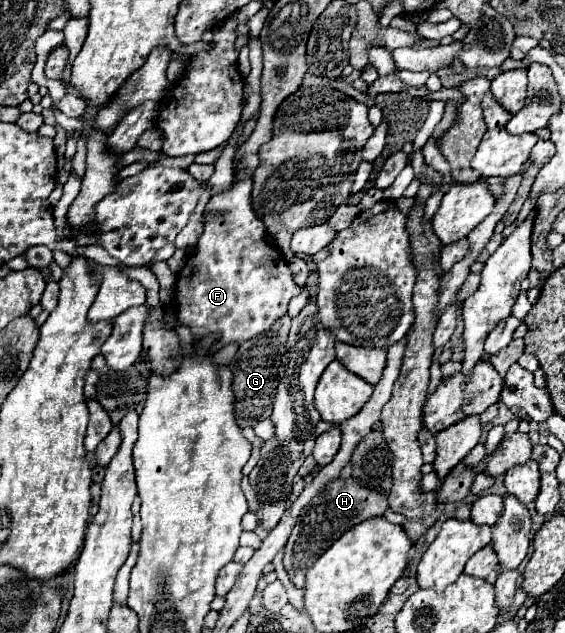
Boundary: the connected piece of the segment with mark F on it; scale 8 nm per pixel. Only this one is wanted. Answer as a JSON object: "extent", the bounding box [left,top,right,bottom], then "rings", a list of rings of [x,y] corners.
{"extent":[177,176,301,350],"rings":[[[245,176],[243,180],[235,180],[227,192],[213,196],[207,204],[205,214],[205,232],[199,238],[195,254],[191,254],[185,262],[185,268],[179,272],[177,278],[177,318],[189,326],[195,340],[205,334],[221,334],[221,340],[213,346],[215,350],[231,344],[231,342],[245,342],[265,330],[271,328],[275,320],[287,314],[289,300],[301,292],[301,288],[293,282],[291,270],[287,262],[281,258],[273,246],[267,244],[267,234],[263,222],[253,214],[251,208],[251,188],[253,180]]]}

